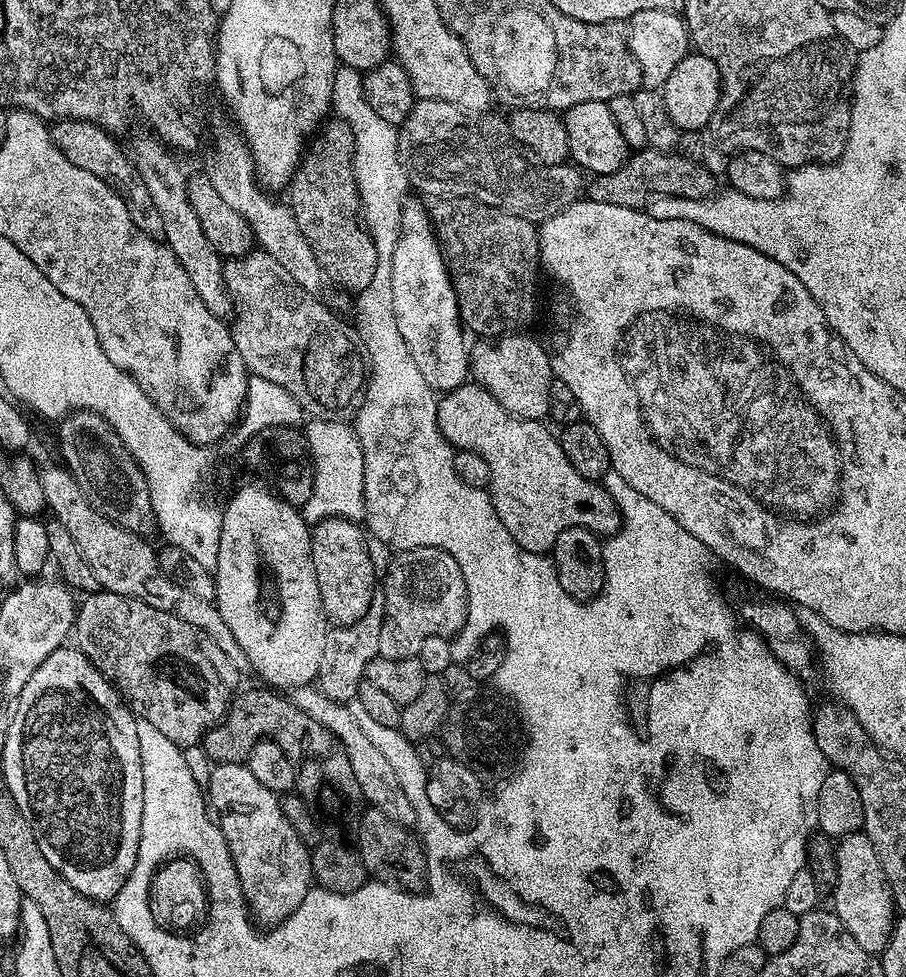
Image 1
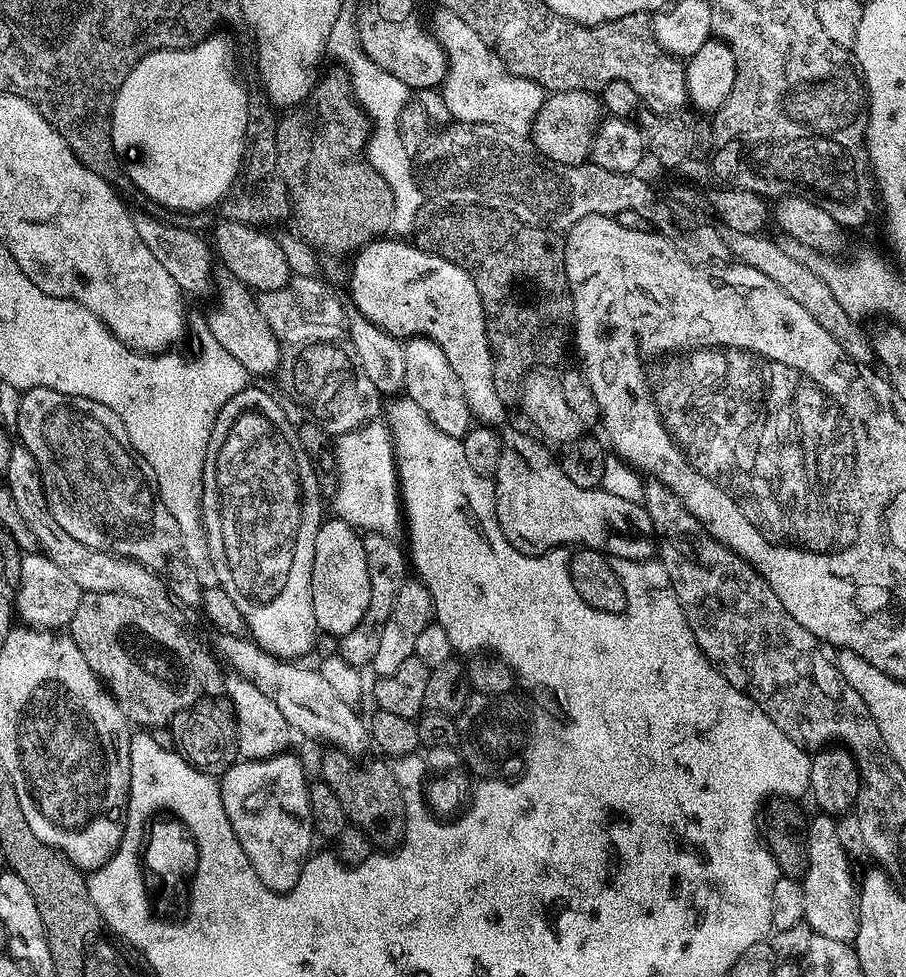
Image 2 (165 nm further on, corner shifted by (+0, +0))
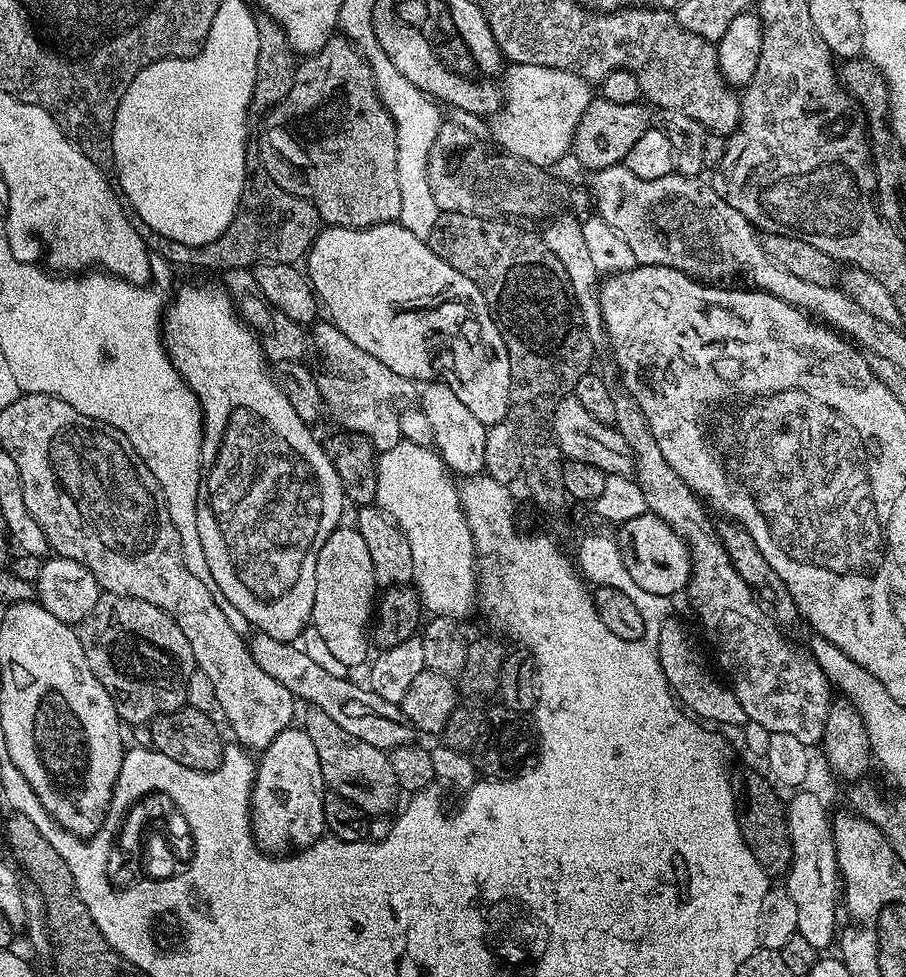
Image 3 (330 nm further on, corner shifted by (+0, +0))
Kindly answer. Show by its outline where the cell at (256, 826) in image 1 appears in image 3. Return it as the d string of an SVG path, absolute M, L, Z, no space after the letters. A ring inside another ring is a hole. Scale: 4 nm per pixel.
M293 726L282 730L268 748L263 749L261 760L256 764L256 778L252 781L252 799L250 801L250 819L252 839L257 848L269 854L288 854L293 850L311 848L325 835L324 798L326 785L322 778L322 766L318 766L318 750L303 727Z

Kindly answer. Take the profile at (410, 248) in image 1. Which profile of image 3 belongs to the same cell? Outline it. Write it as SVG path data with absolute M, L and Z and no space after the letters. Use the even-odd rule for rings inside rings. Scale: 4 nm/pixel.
M451 383L426 385L420 392L418 407L430 421L435 436L435 451L449 469L456 474L462 472L460 474L466 478L481 475L484 472L488 430L485 421L470 414L470 406L465 406L462 398L458 398L455 387Z

